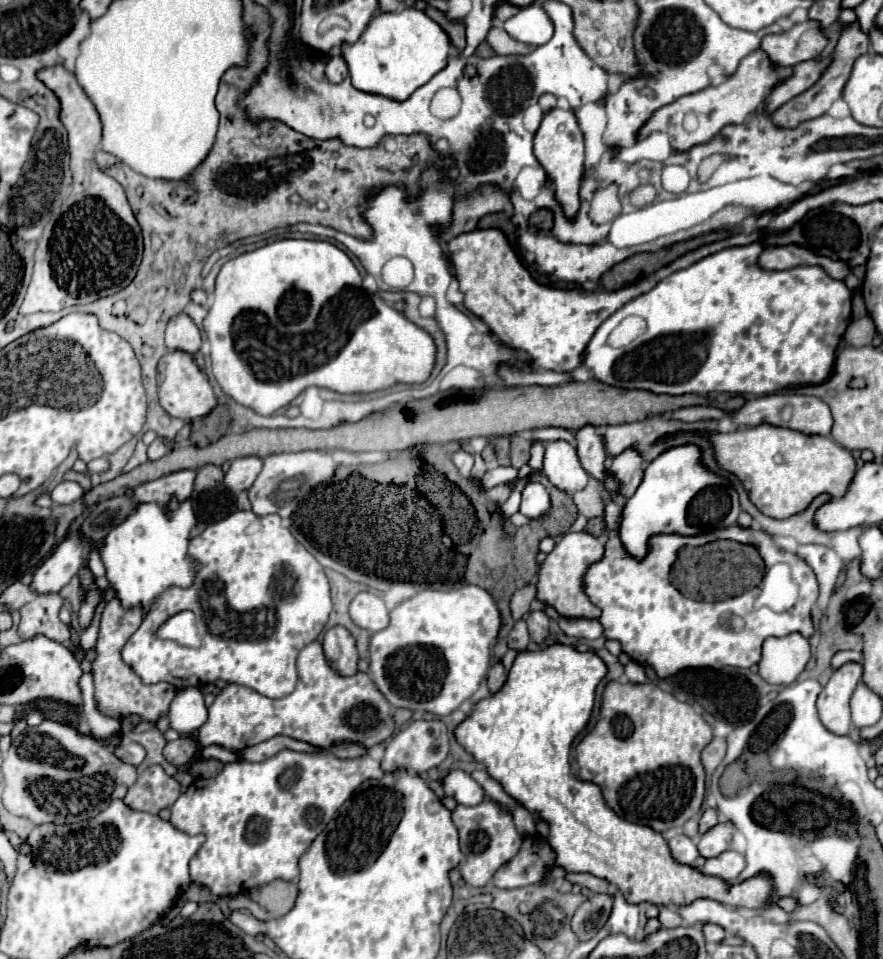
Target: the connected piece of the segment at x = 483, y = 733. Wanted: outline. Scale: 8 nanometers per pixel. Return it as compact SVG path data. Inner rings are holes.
M551 644L541 650L519 652L509 670L505 686L499 692L493 692L487 698L475 702L471 714L455 728L457 742L477 762L485 764L487 774L497 780L519 806L527 808L533 816L549 824L549 846L555 852L555 866L567 872L589 872L597 878L603 878L615 884L631 904L691 904L697 898L713 898L731 906L763 908L771 890L769 878L765 874L729 888L721 878L705 876L693 866L675 862L665 838L659 832L615 816L615 812L607 808L597 784L577 780L571 774L571 744L591 718L595 688L605 678L605 674L607 666L595 652L577 652L573 646Z

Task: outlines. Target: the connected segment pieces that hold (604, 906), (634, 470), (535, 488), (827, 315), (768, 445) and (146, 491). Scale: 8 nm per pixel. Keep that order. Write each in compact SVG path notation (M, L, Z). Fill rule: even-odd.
M595 894L593 898L585 900L577 908L577 912L571 920L571 928L581 940L593 938L599 932L599 928L603 928L603 924L609 920L611 898L613 896L609 896L609 894Z
M625 450L623 454L615 456L607 470L615 476L615 480L619 482L619 498L627 500L633 496L633 492L637 490L641 478L643 478L643 460L637 452L633 450Z
M529 482L523 490L523 500L521 500L521 508L519 512L523 516L527 516L529 520L537 520L541 516L545 516L551 508L549 502L549 492L545 486L537 484L537 482Z
M759 242L723 248L669 274L657 282L655 288L621 306L597 328L585 352L585 366L589 366L595 378L605 384L649 390L655 394L731 392L765 396L787 386L823 384L833 372L835 350L851 318L851 290L843 280L831 278L819 266L795 266L781 272L763 270L757 266L763 248L765 246ZM633 314L647 320L647 332L627 348L609 346L609 332L623 318Z
M759 424L739 428L735 432L697 432L709 438L715 452L715 462L733 472L745 486L749 500L771 518L787 518L809 506L819 494L841 498L855 474L855 460L849 450L825 436L807 436L791 428Z
M179 470L167 476L161 476L157 480L145 482L133 490L133 498L139 502L153 500L159 506L167 506L171 498L177 498L179 502L185 502L191 496L193 482L195 482L195 470Z

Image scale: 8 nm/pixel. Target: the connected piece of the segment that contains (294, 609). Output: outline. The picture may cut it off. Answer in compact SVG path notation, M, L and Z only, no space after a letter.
M237 510L225 520L209 524L197 538L189 542L187 556L199 562L195 584L191 584L191 588L167 588L151 612L195 612L199 632L203 632L203 646L185 648L173 640L159 640L155 636L157 622L145 616L139 630L123 648L123 662L129 664L145 684L155 684L161 680L197 680L199 684L225 680L247 686L267 698L283 698L291 694L297 682L295 658L301 648L319 638L331 612L329 582L323 566L311 556L311 552L303 548L303 544L291 536L287 524L277 514L257 516L251 510Z

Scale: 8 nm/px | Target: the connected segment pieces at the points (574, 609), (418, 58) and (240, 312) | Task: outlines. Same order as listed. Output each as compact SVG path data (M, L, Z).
M567 532L563 540L555 546L547 560L539 568L537 580L537 598L545 604L551 604L561 616L567 618L599 618L601 610L591 604L583 590L583 576L587 568L599 560L603 560L605 544L587 532Z
M405 8L403 12L377 12L361 38L355 44L343 44L341 52L357 90L405 102L417 88L447 66L451 40L425 12Z
M275 240L271 244L265 244L257 250L239 254L237 258L231 258L225 262L217 274L215 280L215 298L213 304L205 316L203 330L207 334L207 340L211 344L211 364L213 364L213 376L219 382L221 390L233 398L237 404L255 410L257 414L269 416L281 408L285 408L297 394L301 394L307 386L321 386L329 388L341 394L355 394L355 392L375 392L375 390L385 390L397 382L403 384L421 384L429 378L431 368L435 364L435 344L433 338L415 326L411 320L407 320L401 312L385 304L379 296L369 294L361 286L361 274L355 268L353 260L335 244L325 244L325 240Z

